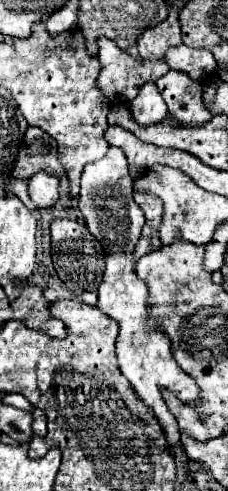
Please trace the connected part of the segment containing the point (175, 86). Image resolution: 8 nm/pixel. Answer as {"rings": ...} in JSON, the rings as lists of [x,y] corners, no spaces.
{"rings":[[[169,71],[153,81],[163,95],[169,113],[181,127],[199,127],[211,121],[211,111],[203,103],[203,85],[191,83],[191,79],[179,71]]]}

